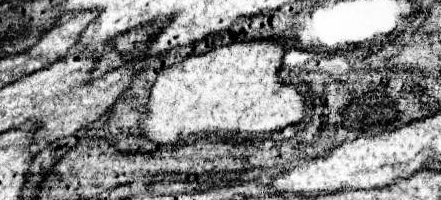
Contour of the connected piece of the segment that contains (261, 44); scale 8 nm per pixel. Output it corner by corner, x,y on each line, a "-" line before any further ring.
235,41
209,49
201,55
189,55
181,63
165,67
163,71
159,71
151,87
147,119
141,121
143,135
159,145
169,145
197,133
271,133
299,123
305,117
305,97
295,85
285,85
279,81
283,53
285,49
279,41

